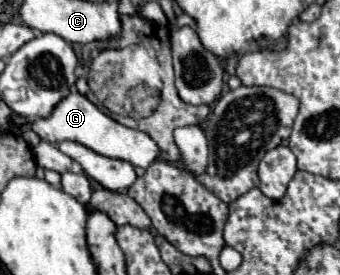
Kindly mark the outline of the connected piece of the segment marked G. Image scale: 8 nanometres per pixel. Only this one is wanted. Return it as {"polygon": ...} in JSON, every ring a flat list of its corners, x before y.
{"polygon":[[72,92,68,94,52,112,50,118,38,118,32,124,32,130,46,142,64,142,64,140,74,140,80,144,86,144,90,150,102,154,102,156,110,156,110,158,118,158,118,160,126,160,132,166,140,166,140,168,148,168,160,154,158,144,146,134,146,132,138,132,132,128,126,128,122,124,118,124,116,120,112,120,110,116,106,116,104,112,100,112,86,96,82,96,80,92]]}

